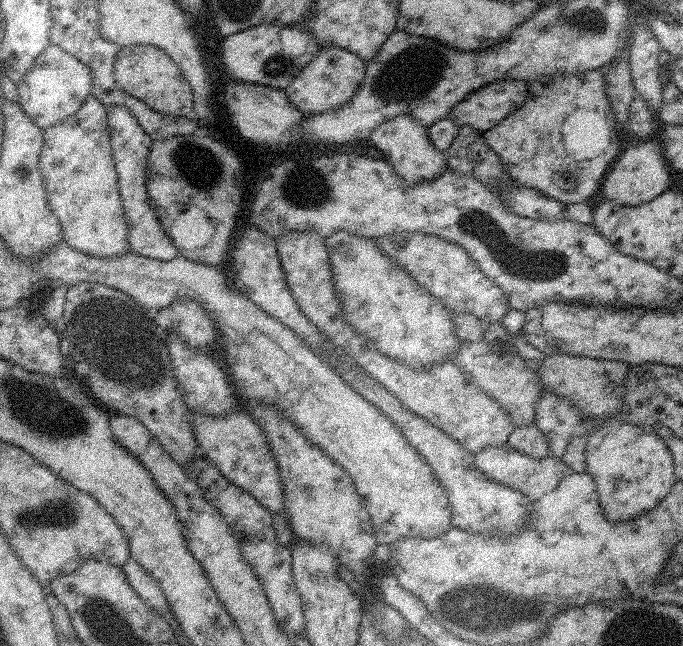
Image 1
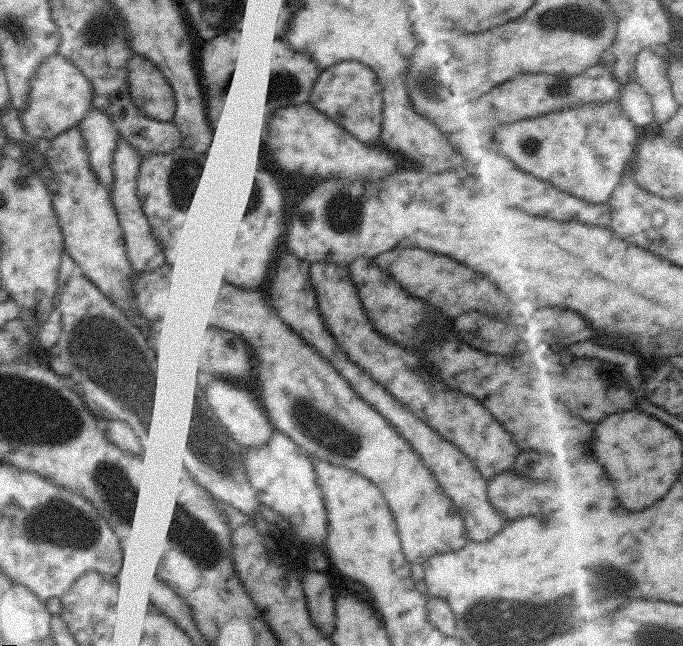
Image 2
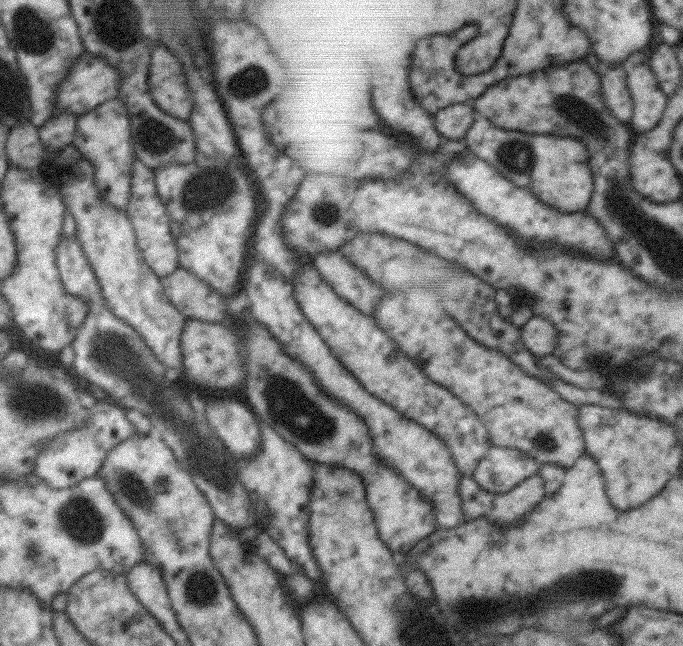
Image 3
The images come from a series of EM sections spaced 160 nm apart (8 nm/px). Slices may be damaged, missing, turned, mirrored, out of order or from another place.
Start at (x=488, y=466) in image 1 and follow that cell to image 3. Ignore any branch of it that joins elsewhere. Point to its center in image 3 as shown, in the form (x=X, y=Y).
(x=507, y=509)

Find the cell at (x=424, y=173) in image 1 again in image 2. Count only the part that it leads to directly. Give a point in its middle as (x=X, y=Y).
(x=373, y=30)

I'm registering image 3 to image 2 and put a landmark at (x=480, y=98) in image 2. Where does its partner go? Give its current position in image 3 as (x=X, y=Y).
(x=471, y=103)

